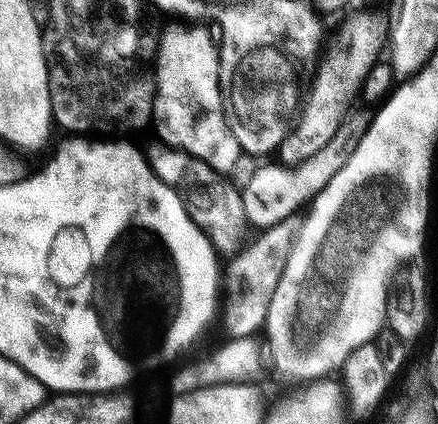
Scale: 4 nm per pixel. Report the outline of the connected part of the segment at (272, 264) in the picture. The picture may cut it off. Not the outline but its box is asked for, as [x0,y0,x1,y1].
[231,213,300,337]

